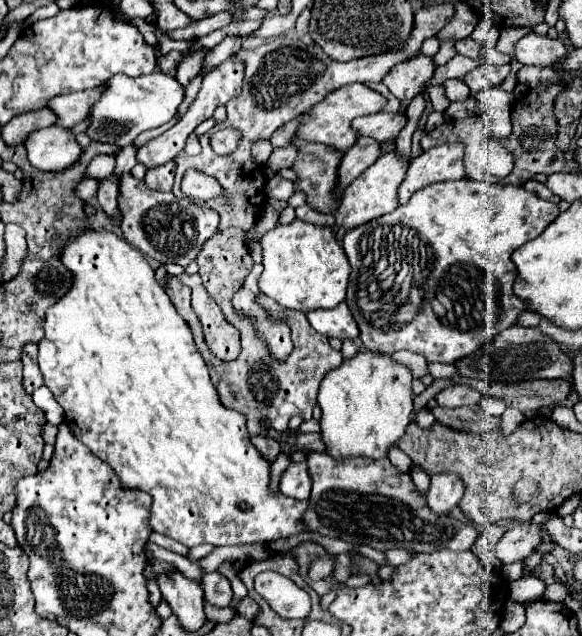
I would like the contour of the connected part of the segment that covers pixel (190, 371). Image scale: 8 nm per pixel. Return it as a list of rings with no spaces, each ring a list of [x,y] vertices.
[[[97,229],[81,231],[81,235],[73,237],[63,247],[61,253],[63,253],[61,263],[69,267],[69,271],[73,271],[73,289],[69,289],[67,295],[61,297],[45,313],[45,337],[39,343],[39,357],[37,357],[39,371],[43,375],[43,383],[53,391],[57,403],[65,409],[65,423],[71,427],[75,437],[115,471],[123,487],[141,489],[153,497],[151,527],[157,533],[163,533],[183,543],[185,547],[193,547],[201,543],[209,543],[213,547],[241,545],[241,543],[267,543],[267,539],[289,537],[289,535],[305,531],[305,527],[301,525],[301,515],[307,509],[307,501],[287,499],[281,493],[273,495],[269,491],[269,463],[259,455],[259,451],[249,441],[245,417],[237,411],[229,411],[227,407],[219,405],[219,397],[211,383],[209,369],[195,349],[189,325],[177,315],[171,299],[167,297],[165,289],[157,283],[155,271],[151,269],[143,253],[139,253],[133,245],[117,237],[113,231],[97,231]]]

